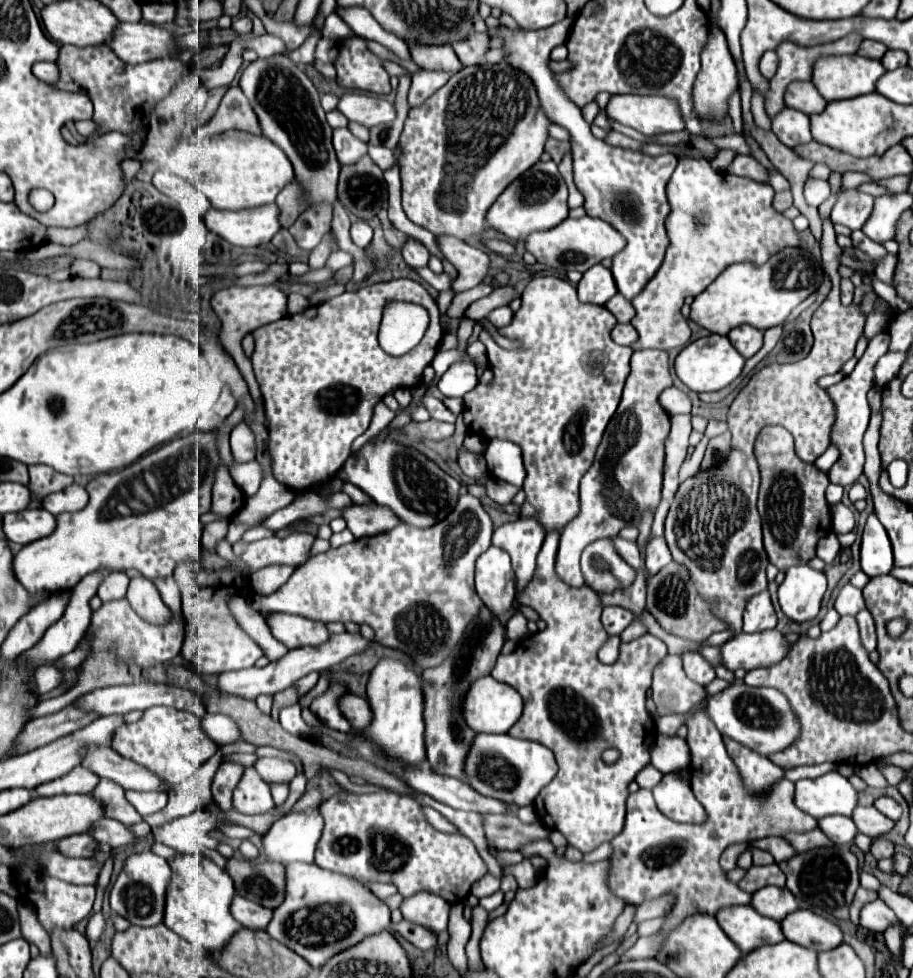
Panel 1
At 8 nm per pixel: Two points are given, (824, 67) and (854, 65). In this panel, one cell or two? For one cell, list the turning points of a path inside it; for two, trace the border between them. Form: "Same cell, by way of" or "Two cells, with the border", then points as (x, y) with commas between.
Same cell, by way of (852, 72)

